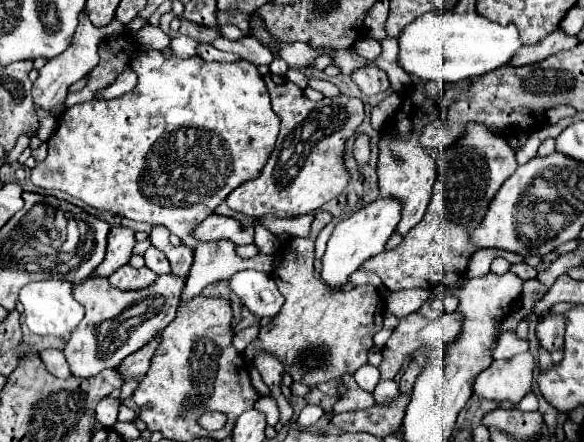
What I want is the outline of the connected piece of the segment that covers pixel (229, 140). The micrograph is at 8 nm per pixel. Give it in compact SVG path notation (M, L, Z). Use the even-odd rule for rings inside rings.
M140 51L132 57L132 69L136 71L138 75L138 85L116 97L116 99L102 99L102 101L88 101L88 103L80 103L80 105L74 105L70 109L66 109L60 119L58 119L58 129L56 133L52 135L52 139L48 141L48 157L36 165L32 171L30 171L30 181L36 185L36 187L42 187L42 189L58 189L58 191L64 191L80 201L84 201L86 205L98 209L98 211L110 211L114 215L122 215L126 219L134 219L134 221L144 221L144 223L150 223L150 225L164 225L166 229L170 229L170 233L178 235L182 239L182 243L186 245L192 245L192 249L196 249L196 265L192 265L192 273L188 277L188 285L184 287L184 293L182 293L182 301L188 301L192 299L194 295L200 295L200 291L214 283L214 281L220 281L220 279L228 279L232 277L236 271L242 271L242 269L258 269L258 271L264 271L264 273L270 273L274 271L282 259L280 255L256 255L254 259L242 259L238 257L236 253L236 245L232 245L230 241L222 239L218 243L208 243L208 245L202 245L198 241L192 241L192 229L204 221L208 215L212 215L216 211L216 207L236 189L240 187L244 181L250 181L250 179L256 179L268 157L272 155L274 151L274 143L276 143L276 137L278 137L278 129L280 129L280 121L276 121L276 113L272 111L270 107L270 97L268 97L268 89L266 89L266 83L264 79L258 75L258 69L254 65L248 65L248 61L236 61L236 63L206 63L202 61L200 57L190 57L190 59L180 59L180 57L164 57L160 51Z

